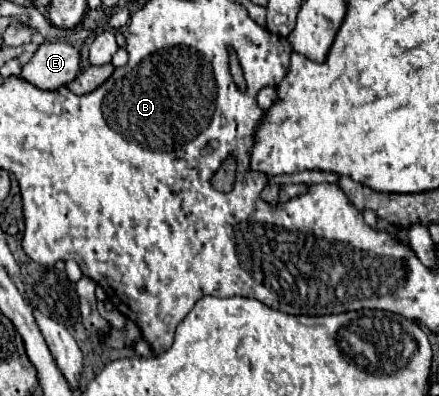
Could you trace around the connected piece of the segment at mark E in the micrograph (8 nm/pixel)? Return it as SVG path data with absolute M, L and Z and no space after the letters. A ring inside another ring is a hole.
M43 43L23 67L21 79L39 89L59 89L81 71L79 51L71 43Z

